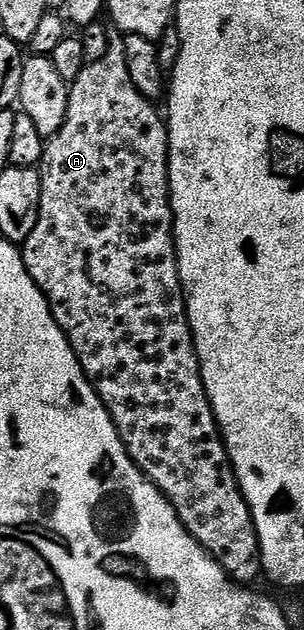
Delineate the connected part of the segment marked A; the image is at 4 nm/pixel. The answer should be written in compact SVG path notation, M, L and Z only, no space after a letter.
M111 36L107 53L99 62L85 65L78 78L69 82L69 87L68 115L64 119L64 127L55 137L47 140L42 156L44 168L41 170L42 194L38 222L32 235L28 235L26 242L20 246L22 258L28 267L28 275L32 275L32 279L50 304L52 315L70 340L70 345L80 359L83 371L86 372L86 378L94 385L94 390L100 395L104 407L110 412L114 426L122 436L122 442L126 444L128 455L141 467L153 485L168 498L176 515L180 515L186 530L217 559L227 575L238 584L249 586L257 577L263 576L262 552L250 508L241 487L238 486L234 469L230 466L230 457L226 453L225 443L222 442L222 432L218 429L218 421L206 394L194 346L194 332L190 330L190 320L186 317L186 294L182 292L178 256L174 250L174 216L170 206L170 135L167 122L159 106L140 95L140 91L136 91L136 83L132 83L132 75L128 75L125 36Z

